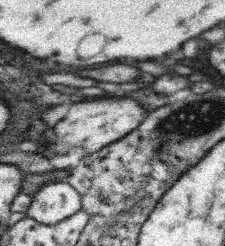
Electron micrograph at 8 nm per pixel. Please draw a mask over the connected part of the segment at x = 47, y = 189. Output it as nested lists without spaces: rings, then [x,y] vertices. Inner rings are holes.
[[[68,183],[44,185],[32,199],[26,215],[44,225],[59,224],[83,209],[82,194]]]

